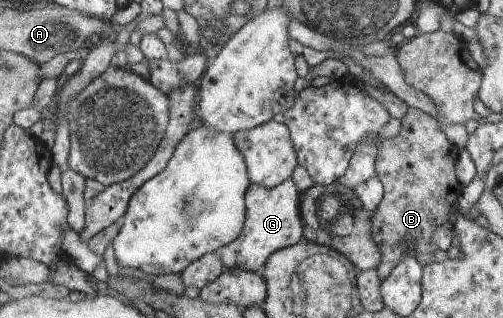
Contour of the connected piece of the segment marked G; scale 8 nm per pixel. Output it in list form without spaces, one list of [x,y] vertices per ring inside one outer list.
[[[293,177],[273,188],[265,188],[255,183],[248,188],[246,194],[248,209],[242,235],[235,242],[218,250],[226,270],[239,267],[261,273],[274,252],[293,246],[305,238],[301,194]]]

